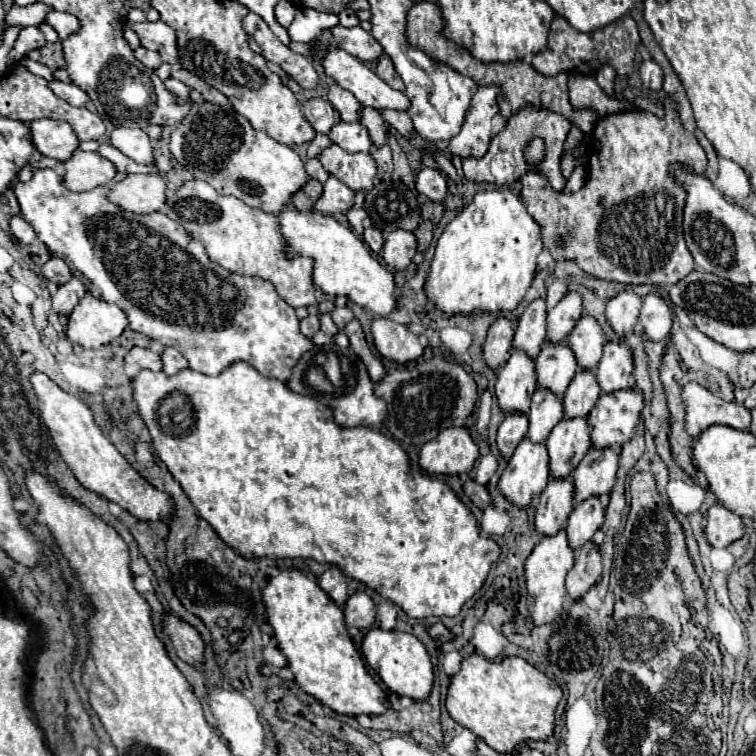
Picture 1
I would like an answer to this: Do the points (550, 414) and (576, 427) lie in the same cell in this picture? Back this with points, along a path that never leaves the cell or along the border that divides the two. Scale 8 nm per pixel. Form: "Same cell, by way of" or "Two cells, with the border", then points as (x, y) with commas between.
Two cells, with the border (545, 443), (550, 432), (565, 416)

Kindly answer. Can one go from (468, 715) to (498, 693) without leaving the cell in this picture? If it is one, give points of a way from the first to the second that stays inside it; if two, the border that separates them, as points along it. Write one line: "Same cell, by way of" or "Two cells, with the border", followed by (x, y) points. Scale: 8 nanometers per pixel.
Same cell, by way of (473, 717)

